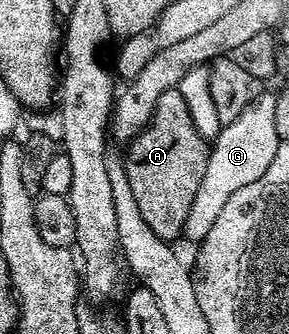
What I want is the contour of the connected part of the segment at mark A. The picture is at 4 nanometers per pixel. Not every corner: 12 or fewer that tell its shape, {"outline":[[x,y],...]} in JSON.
{"outline":[[163,91],[123,158],[147,226],[180,234],[209,162],[183,95]]}

